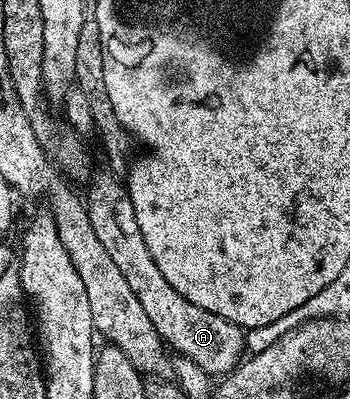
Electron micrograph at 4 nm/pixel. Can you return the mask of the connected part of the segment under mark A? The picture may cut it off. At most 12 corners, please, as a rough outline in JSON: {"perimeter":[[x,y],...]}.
{"perimeter":[[93,171],[90,226],[165,345],[223,377],[246,332],[154,266],[125,181]]}

